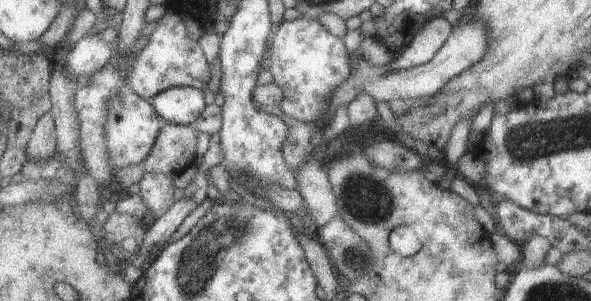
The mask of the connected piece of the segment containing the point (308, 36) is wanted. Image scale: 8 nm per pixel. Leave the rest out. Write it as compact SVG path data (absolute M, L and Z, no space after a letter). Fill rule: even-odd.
M298 17L296 20L282 21L272 35L269 51L269 71L276 84L283 89L282 111L290 118L302 123L324 125L324 108L338 87L350 75L348 72L348 54L343 41L317 20Z

